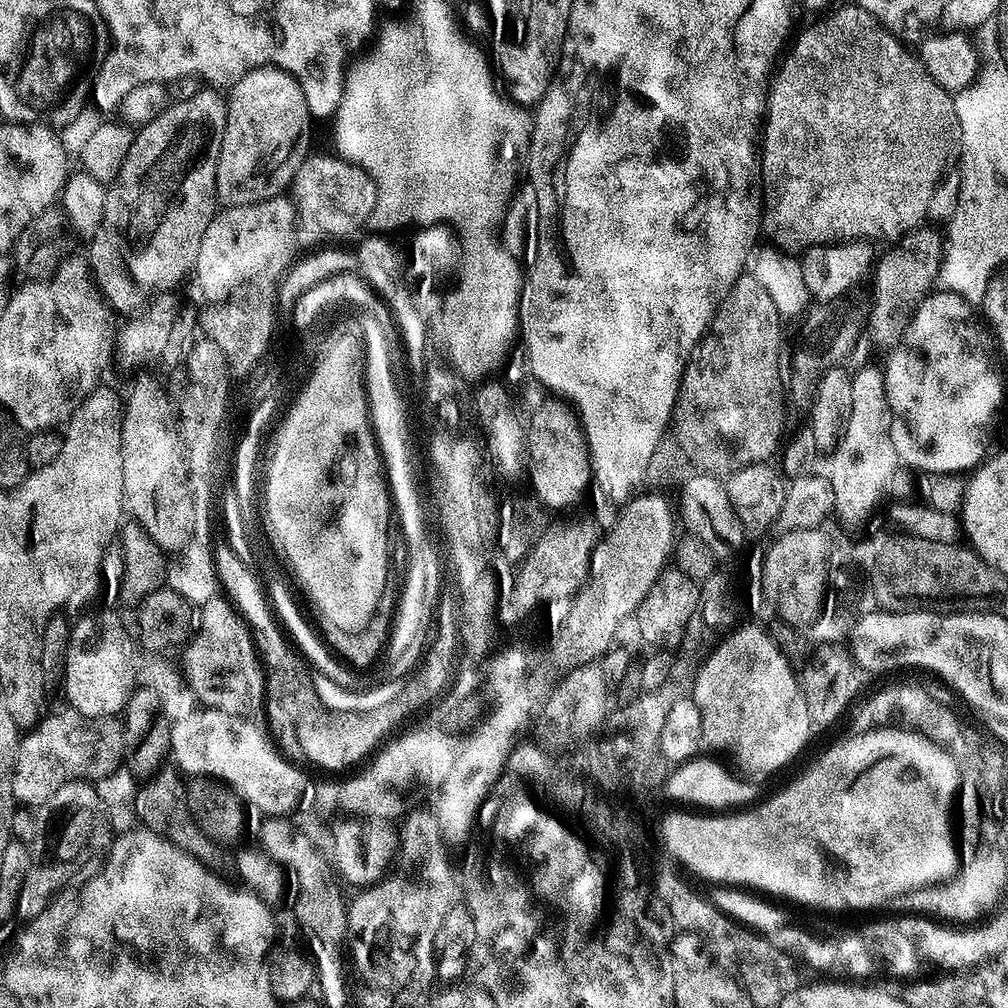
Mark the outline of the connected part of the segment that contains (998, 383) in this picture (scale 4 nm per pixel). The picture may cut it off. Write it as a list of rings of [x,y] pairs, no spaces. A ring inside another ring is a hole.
[[[943,290],[933,291],[931,296],[927,296],[918,306],[910,326],[906,326],[906,334],[896,343],[896,347],[887,353],[888,365],[883,365],[884,381],[886,382],[886,394],[888,395],[888,405],[892,411],[892,429],[890,438],[894,442],[894,450],[898,454],[901,465],[915,470],[917,473],[923,472],[945,472],[953,474],[968,474],[980,467],[989,455],[988,443],[992,440],[992,431],[996,428],[996,419],[1000,416],[1000,407],[1004,404],[1004,380],[1000,377],[1000,372],[996,369],[996,364],[992,361],[992,356],[988,353],[988,348],[984,345],[984,332],[980,329],[978,321],[972,317],[973,305],[960,296],[955,296],[953,292]]]

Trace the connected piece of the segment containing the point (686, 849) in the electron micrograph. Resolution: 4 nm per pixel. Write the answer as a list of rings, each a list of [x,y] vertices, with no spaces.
[[[885,726],[871,732],[849,735],[849,740],[833,746],[829,752],[820,756],[820,761],[813,768],[808,768],[793,784],[788,784],[777,796],[769,798],[765,804],[737,811],[733,820],[692,820],[688,812],[667,813],[664,821],[670,824],[667,835],[674,841],[676,848],[686,854],[694,866],[702,872],[708,872],[721,885],[743,886],[748,890],[759,890],[769,897],[785,896],[796,904],[805,904],[808,908],[821,908],[824,912],[844,912],[853,908],[856,912],[864,912],[867,908],[880,908],[891,905],[892,899],[904,894],[904,888],[916,888],[916,884],[924,884],[924,880],[940,880],[940,876],[948,876],[952,872],[952,864],[956,864],[956,856],[952,856],[952,844],[948,844],[948,829],[953,821],[948,818],[948,811],[953,811],[957,799],[960,782],[958,767],[948,751],[930,742],[916,731],[903,730],[898,726]]]

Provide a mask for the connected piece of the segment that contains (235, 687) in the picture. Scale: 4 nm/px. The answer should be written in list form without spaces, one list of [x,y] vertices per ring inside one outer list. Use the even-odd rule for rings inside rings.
[[[217,594],[199,605],[198,623],[183,652],[187,690],[205,709],[251,717],[265,707],[265,671],[249,626],[232,600]]]

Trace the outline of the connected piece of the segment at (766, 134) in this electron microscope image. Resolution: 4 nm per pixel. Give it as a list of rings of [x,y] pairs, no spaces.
[[[859,3],[844,4],[841,8],[834,9],[829,16],[822,17],[817,24],[798,32],[787,45],[778,67],[770,77],[766,115],[762,120],[762,147],[758,152],[758,188],[762,193],[760,230],[763,239],[777,252],[785,254],[803,254],[810,248],[821,248],[824,244],[839,244],[850,240],[900,240],[907,232],[913,232],[929,219],[930,198],[934,198],[934,190],[940,177],[949,171],[951,164],[948,163],[955,156],[957,159],[961,151],[960,123],[953,93],[938,86],[938,82],[930,78],[919,55],[913,49],[911,52],[901,37],[895,36],[878,18],[874,18],[874,14],[861,8]]]

